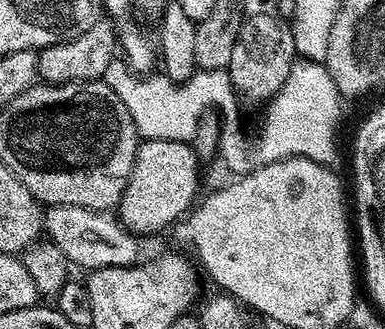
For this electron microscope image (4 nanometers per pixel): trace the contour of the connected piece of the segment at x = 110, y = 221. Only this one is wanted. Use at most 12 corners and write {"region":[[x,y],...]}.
{"region":[[47,207],[45,235],[91,272],[139,263],[139,239],[113,213]]}

